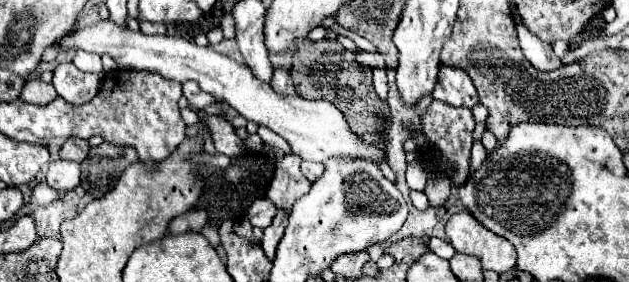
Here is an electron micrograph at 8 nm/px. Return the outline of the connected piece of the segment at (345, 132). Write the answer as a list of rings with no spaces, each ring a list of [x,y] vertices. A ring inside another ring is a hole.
[[[97,21],[95,25],[89,25],[71,35],[65,35],[59,41],[59,47],[63,51],[83,49],[97,55],[109,55],[113,57],[113,61],[117,61],[119,69],[123,71],[159,73],[161,77],[167,77],[179,83],[195,81],[203,91],[211,93],[217,101],[225,101],[227,105],[231,105],[247,121],[255,121],[257,125],[263,125],[271,129],[273,133],[281,135],[291,145],[291,151],[305,161],[323,163],[325,159],[337,157],[337,155],[371,159],[373,163],[377,159],[383,159],[381,149],[377,149],[375,145],[359,143],[359,137],[349,131],[343,113],[333,103],[307,101],[299,95],[287,97],[287,95],[275,93],[271,85],[255,79],[255,75],[251,73],[251,69],[247,69],[245,63],[237,63],[231,57],[217,53],[211,45],[199,47],[193,41],[183,37],[143,35],[139,31],[131,31],[127,27],[115,25],[113,21]]]

